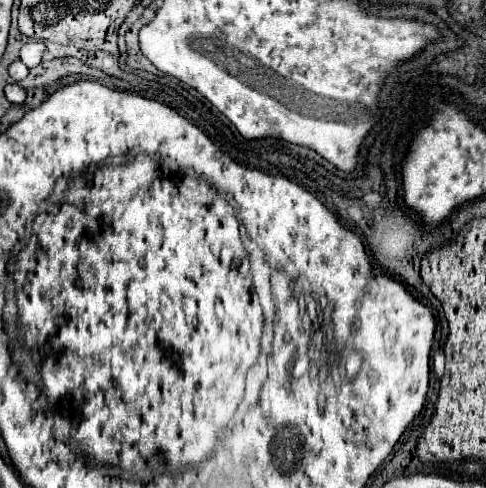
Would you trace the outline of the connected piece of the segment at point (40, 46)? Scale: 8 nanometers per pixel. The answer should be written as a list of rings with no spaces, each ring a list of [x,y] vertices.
[[[28,42],[28,44],[24,44],[22,50],[20,50],[20,60],[22,60],[28,68],[34,68],[34,66],[40,64],[44,50],[46,50],[46,44],[44,44],[44,42]]]

